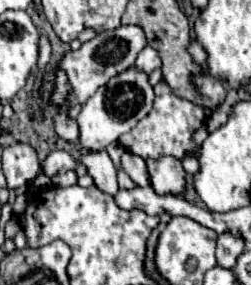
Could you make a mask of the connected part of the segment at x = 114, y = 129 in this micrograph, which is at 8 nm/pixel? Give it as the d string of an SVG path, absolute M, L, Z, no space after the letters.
M130 67L128 71L112 77L106 85L98 87L98 91L84 103L82 111L76 117L78 123L78 139L86 151L102 151L110 143L114 143L120 135L128 133L144 115L150 113L154 101L154 91L148 83L148 75Z

